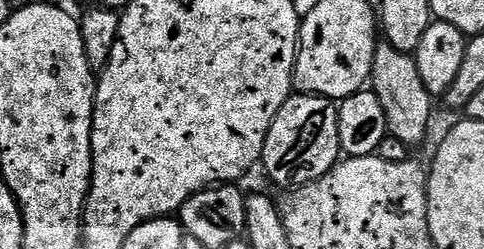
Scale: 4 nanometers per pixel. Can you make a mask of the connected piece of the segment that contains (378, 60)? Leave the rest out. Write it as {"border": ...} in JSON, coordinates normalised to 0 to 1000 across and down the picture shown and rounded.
{"border":[[[781,181],[773,197],[762,341],[793,430],[804,550],[824,554],[839,586],[862,594],[880,554],[897,426],[888,414],[895,410],[893,382],[884,353],[876,353],[876,321],[868,321],[868,273],[860,273],[853,229],[808,185]]]}

